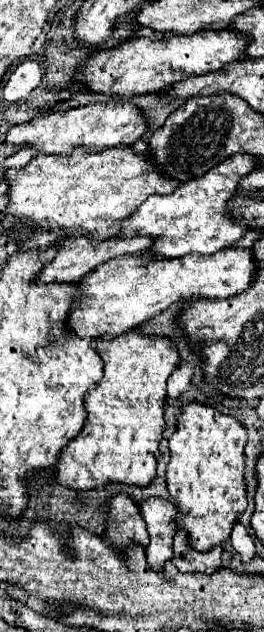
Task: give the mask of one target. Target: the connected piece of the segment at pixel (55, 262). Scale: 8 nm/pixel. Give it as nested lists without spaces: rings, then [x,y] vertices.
[[[77,237],[77,239],[65,239],[59,245],[57,255],[37,273],[35,283],[75,283],[81,277],[85,277],[87,273],[91,273],[97,265],[113,259],[113,257],[121,257],[121,255],[133,255],[139,251],[149,249],[149,243],[153,243],[151,237],[133,237],[133,239],[105,239],[105,241],[97,241],[97,239],[89,239],[89,237]]]

